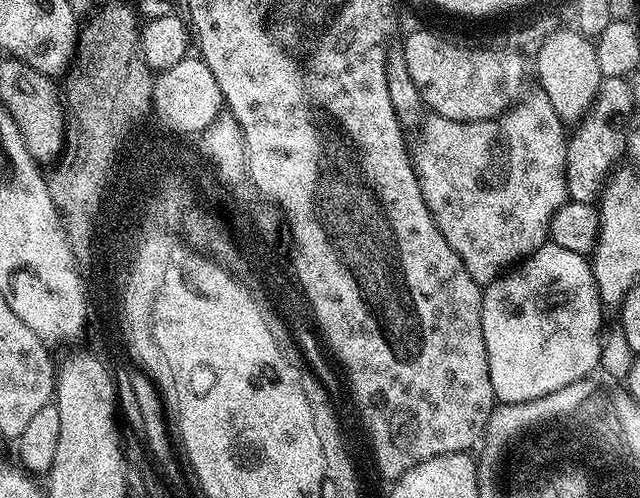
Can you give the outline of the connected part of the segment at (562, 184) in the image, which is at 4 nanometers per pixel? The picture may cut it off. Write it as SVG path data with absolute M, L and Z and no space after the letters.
M537 95L532 105L524 104L489 121L451 121L429 116L424 129L424 154L415 162L416 175L432 218L450 247L458 251L458 259L462 259L466 271L470 271L482 287L546 244L550 237L548 222L569 200L565 122L543 95Z

